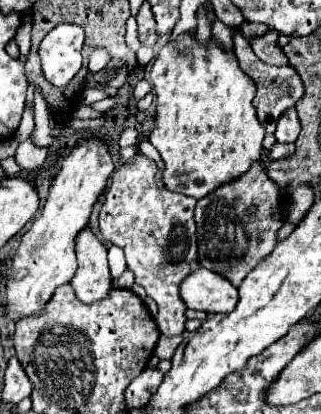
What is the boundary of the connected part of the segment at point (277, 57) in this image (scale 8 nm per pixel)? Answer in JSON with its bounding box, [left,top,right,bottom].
[250,32,288,66]

